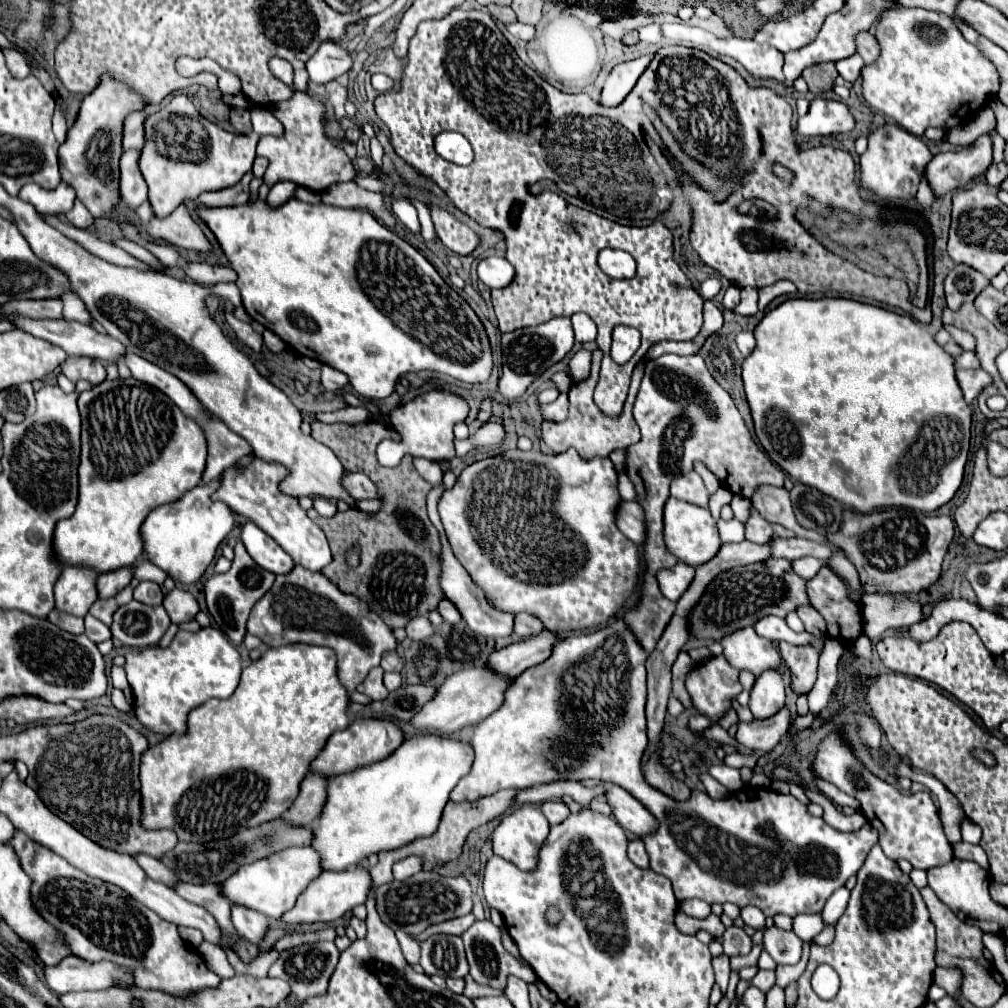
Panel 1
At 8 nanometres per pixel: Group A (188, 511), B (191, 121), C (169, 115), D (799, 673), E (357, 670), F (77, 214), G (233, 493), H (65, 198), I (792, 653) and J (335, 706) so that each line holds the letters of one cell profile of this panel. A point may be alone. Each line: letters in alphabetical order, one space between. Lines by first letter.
A
B C
D I
E
F
G
H
J

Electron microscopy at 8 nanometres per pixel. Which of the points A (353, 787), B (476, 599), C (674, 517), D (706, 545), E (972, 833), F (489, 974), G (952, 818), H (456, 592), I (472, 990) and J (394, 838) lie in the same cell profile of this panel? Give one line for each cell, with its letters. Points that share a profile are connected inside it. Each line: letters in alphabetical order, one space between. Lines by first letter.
A J
B H
C D
E
F
G
I

